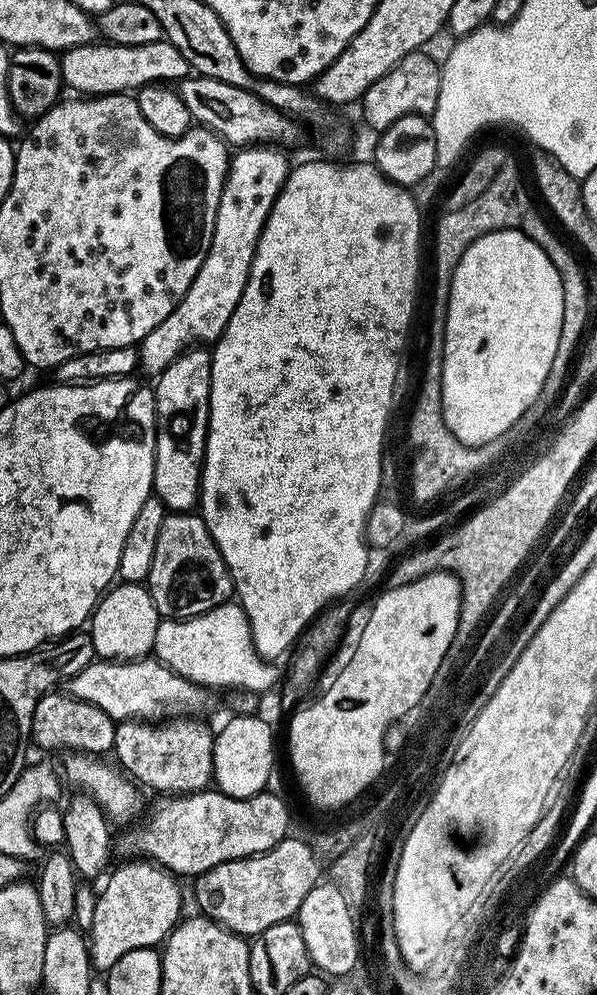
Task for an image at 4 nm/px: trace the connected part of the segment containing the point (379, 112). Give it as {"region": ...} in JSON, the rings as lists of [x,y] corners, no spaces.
{"region":[[[427,51],[411,52],[398,62],[370,90],[366,90],[362,107],[364,107],[364,120],[375,130],[383,130],[394,126],[398,118],[406,118],[406,114],[418,114],[431,117],[438,102],[438,90],[440,89],[441,65],[432,56],[427,56]]]}

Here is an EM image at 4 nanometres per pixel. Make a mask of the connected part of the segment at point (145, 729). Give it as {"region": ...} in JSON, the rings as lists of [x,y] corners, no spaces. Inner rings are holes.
{"region":[[[194,716],[175,717],[161,722],[123,720],[117,723],[114,734],[113,757],[117,765],[139,785],[146,785],[160,794],[188,795],[205,791],[213,781],[213,729]]]}

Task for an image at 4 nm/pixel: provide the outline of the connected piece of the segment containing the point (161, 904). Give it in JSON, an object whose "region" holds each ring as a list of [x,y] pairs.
{"region":[[[132,858],[124,863],[128,864],[113,867],[112,877],[110,872],[103,881],[104,889],[92,908],[92,925],[86,928],[88,956],[93,969],[100,974],[110,971],[114,962],[118,962],[122,954],[130,954],[130,950],[163,945],[182,916],[180,888],[173,873],[143,858]]]}

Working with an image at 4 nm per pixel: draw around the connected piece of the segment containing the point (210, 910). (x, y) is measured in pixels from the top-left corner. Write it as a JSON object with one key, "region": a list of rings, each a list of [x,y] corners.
{"region":[[[286,838],[275,844],[270,851],[260,852],[257,856],[222,862],[195,877],[196,904],[200,907],[197,909],[208,919],[215,920],[223,928],[228,928],[231,932],[236,932],[245,938],[254,938],[258,934],[262,934],[262,930],[270,930],[270,926],[274,926],[278,922],[293,919],[299,913],[306,894],[310,894],[310,890],[315,888],[321,879],[322,864],[316,860],[311,852],[311,846],[307,842],[303,839],[292,839]]]}

